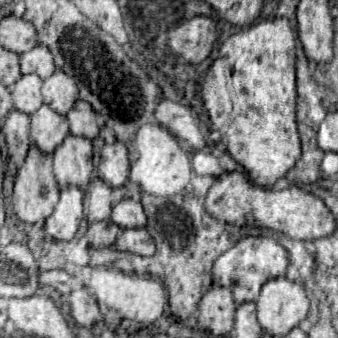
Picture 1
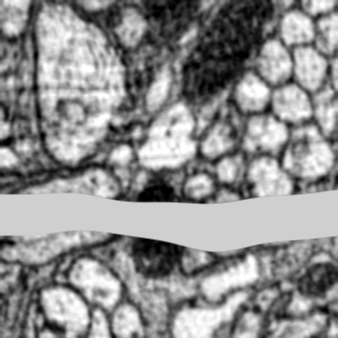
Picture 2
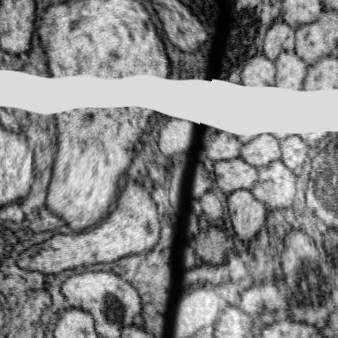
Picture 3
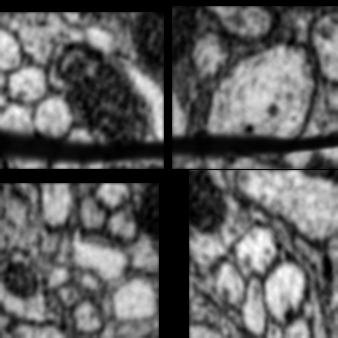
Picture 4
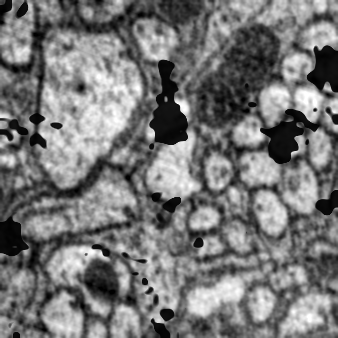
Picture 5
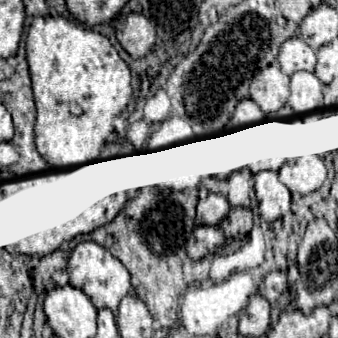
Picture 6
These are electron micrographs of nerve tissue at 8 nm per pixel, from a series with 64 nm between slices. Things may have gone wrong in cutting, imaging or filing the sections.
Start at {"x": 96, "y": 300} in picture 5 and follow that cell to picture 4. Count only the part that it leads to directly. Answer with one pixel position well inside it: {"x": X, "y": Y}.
{"x": 258, "y": 249}

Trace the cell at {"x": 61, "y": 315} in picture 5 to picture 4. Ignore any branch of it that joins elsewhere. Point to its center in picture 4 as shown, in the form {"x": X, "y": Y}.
{"x": 284, "y": 291}

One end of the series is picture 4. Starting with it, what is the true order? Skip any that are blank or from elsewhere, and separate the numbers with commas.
4, 2, 6, 1, 3, 5

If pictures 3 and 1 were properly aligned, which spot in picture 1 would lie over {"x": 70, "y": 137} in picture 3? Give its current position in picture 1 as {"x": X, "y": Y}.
{"x": 286, "y": 126}

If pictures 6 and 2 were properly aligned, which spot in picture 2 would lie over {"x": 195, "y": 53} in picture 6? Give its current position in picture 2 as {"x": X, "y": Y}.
{"x": 201, "y": 31}

